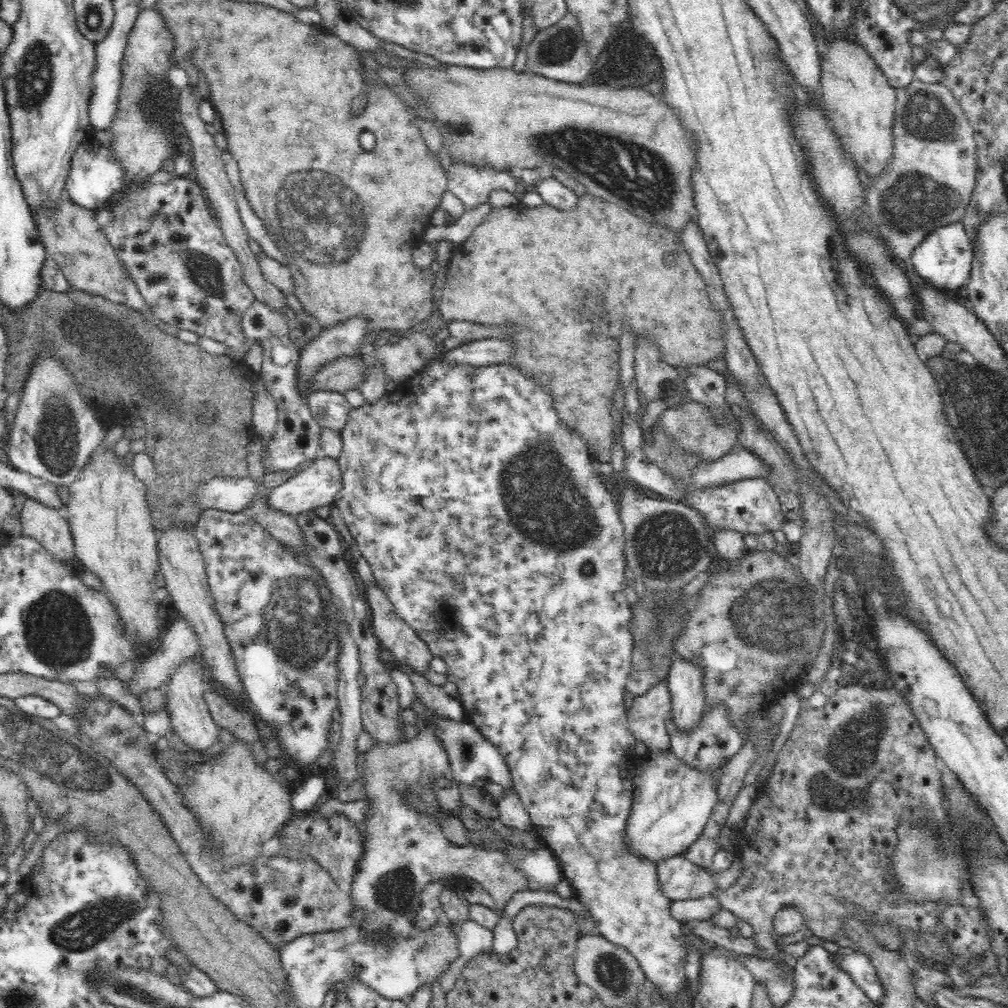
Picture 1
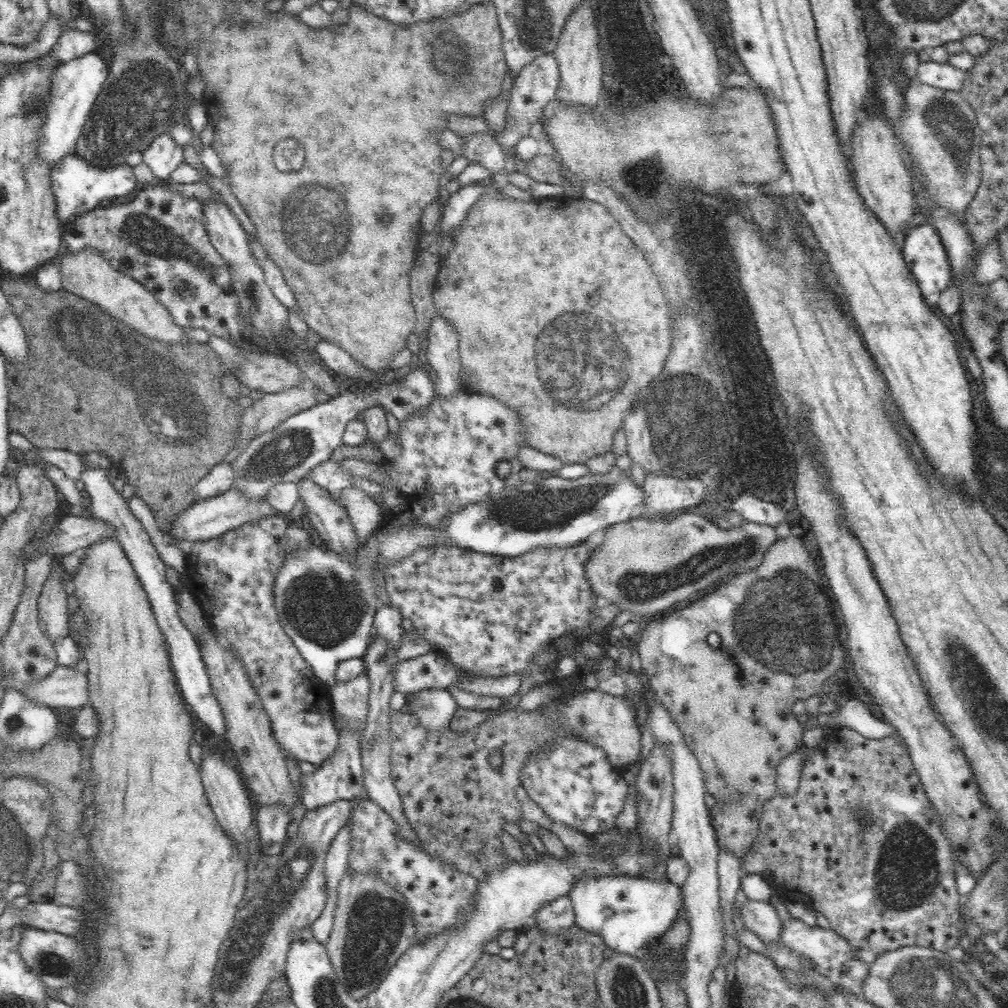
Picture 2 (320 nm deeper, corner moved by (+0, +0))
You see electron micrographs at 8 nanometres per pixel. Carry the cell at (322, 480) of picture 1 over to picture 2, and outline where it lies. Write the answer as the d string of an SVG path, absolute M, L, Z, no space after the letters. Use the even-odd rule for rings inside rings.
M232 488L224 492L224 494L218 494L218 496L192 503L185 511L181 512L181 515L178 515L173 520L171 536L177 538L186 550L187 547L192 545L192 542L210 540L210 538L220 536L227 530L249 523L251 520L258 520L274 514L274 507L265 498L254 500L249 496L245 496L239 488Z

